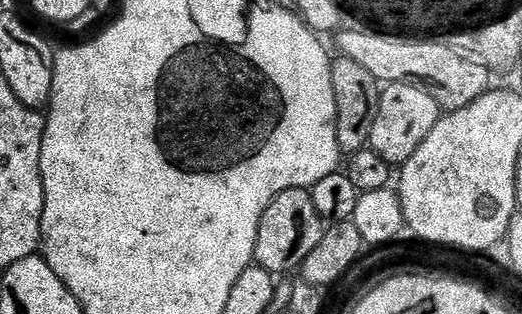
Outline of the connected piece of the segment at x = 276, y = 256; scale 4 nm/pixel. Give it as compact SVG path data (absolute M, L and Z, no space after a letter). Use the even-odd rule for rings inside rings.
M306 188L287 189L279 193L271 205L267 205L259 221L253 254L256 266L267 269L274 277L281 277L284 271L296 272L301 263L307 261L307 253L312 253L315 245L323 241L326 226L325 220L319 217L319 209L315 209L312 194Z

